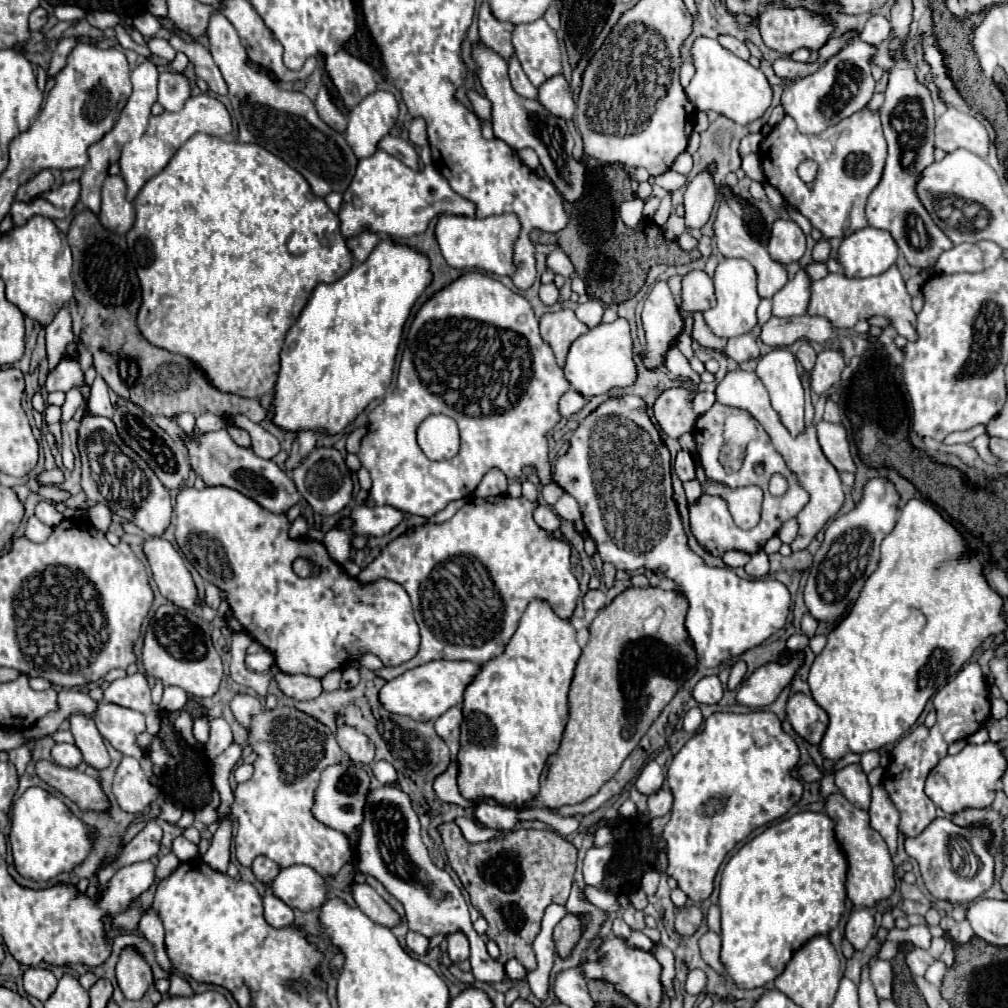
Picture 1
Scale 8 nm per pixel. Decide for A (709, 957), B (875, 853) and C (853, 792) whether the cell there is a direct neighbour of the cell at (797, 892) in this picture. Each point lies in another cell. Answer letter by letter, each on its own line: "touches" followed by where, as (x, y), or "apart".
A: touches (720, 957)
B: touches (841, 849)
C: apart

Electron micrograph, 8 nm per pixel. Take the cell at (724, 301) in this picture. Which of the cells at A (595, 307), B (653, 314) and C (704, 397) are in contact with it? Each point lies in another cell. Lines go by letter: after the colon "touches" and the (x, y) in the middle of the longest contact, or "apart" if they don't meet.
A: apart
B: apart
C: apart

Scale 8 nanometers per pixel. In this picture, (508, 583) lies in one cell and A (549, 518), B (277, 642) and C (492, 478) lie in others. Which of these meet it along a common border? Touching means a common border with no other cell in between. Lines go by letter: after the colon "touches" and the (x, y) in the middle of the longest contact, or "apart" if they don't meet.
A: touches (537, 523)
B: touches (412, 613)
C: touches (489, 496)

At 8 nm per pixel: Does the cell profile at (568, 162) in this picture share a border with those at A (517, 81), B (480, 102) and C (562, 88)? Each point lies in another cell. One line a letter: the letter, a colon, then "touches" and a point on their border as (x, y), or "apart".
A: touches (514, 89)
B: touches (490, 106)
C: touches (551, 113)

